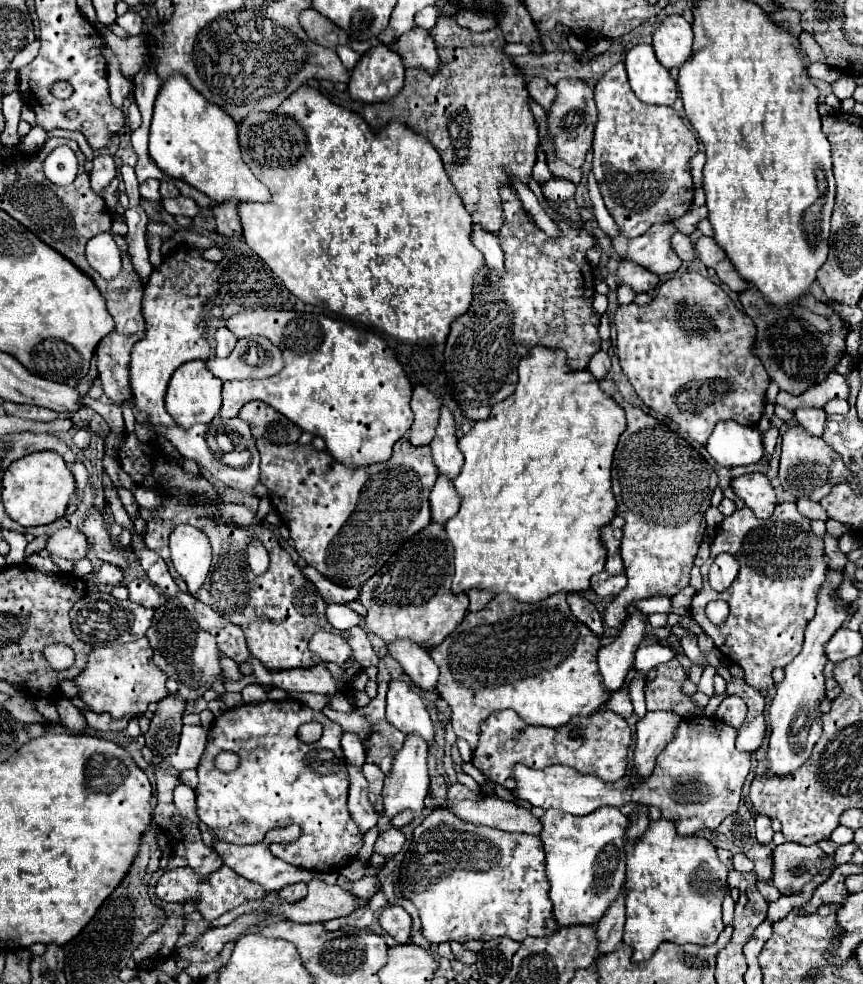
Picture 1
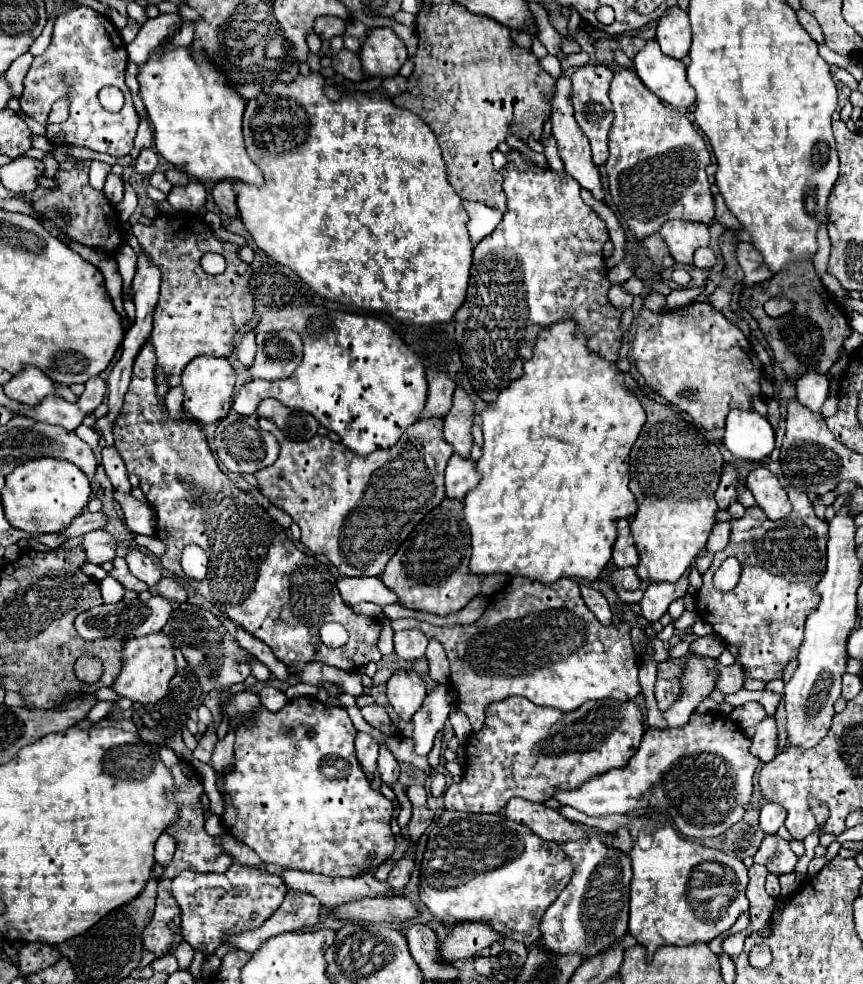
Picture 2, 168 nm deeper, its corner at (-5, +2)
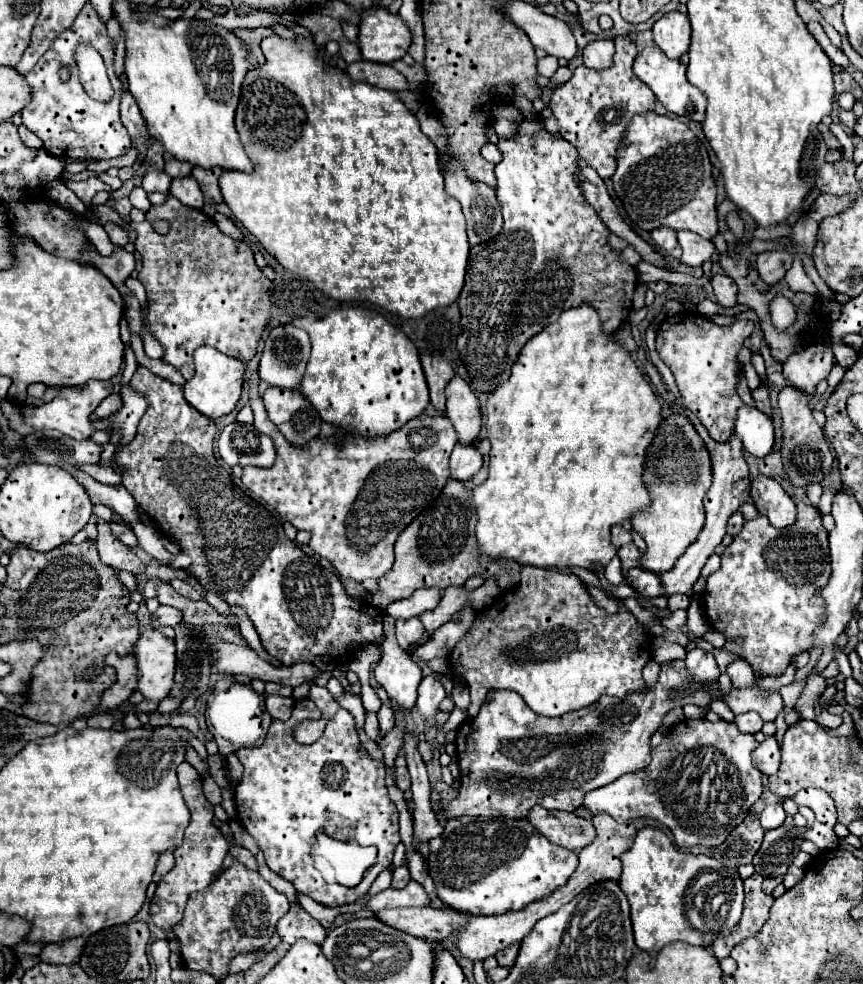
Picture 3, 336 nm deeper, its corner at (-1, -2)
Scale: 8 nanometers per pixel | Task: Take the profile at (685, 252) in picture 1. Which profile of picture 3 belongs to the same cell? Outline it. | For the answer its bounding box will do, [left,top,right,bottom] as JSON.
[711,274,737,306]

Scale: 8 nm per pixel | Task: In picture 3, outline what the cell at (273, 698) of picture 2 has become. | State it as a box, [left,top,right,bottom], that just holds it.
[265,694,295,720]

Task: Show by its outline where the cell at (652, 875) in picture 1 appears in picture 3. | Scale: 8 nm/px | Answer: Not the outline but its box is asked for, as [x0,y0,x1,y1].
[619,826,743,956]

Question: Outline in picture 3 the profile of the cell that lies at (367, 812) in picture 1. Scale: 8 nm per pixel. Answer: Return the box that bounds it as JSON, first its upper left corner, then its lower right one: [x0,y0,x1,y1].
[365,714,379,740]

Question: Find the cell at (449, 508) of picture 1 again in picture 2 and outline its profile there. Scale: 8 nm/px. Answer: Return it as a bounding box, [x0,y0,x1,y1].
[445,454,479,500]

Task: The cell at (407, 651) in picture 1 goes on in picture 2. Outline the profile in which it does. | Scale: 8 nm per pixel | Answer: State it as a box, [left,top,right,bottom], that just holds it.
[395,628,429,660]

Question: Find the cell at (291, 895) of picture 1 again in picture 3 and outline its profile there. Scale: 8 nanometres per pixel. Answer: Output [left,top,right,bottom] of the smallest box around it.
[275,902,327,944]

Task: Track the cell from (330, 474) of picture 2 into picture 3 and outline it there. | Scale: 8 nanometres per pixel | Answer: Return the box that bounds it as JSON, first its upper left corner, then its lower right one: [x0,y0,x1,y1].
[243,373,457,582]

